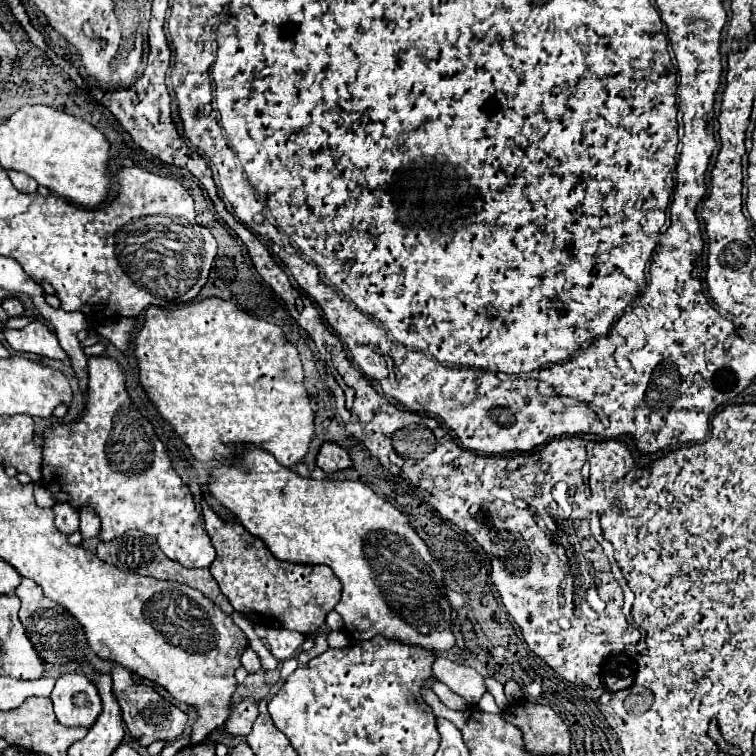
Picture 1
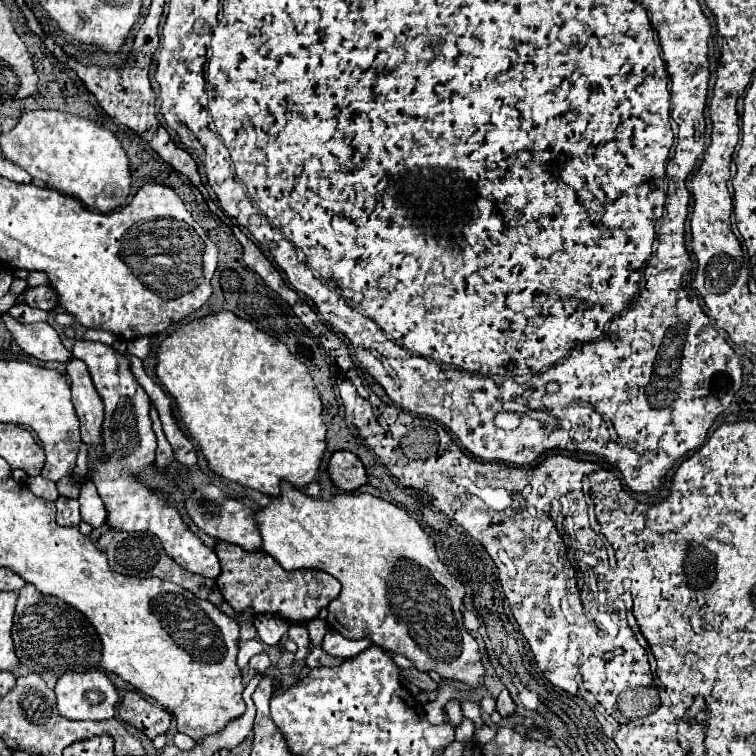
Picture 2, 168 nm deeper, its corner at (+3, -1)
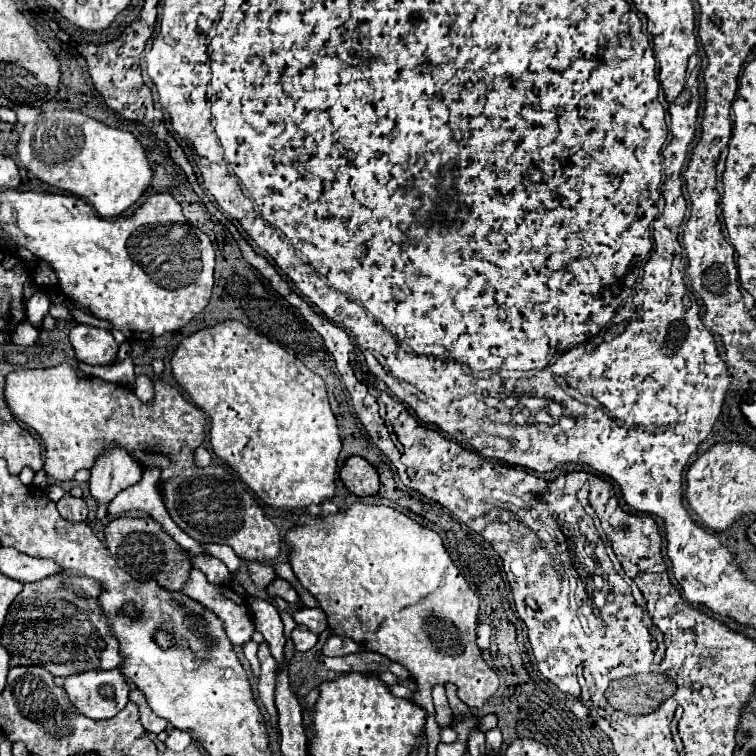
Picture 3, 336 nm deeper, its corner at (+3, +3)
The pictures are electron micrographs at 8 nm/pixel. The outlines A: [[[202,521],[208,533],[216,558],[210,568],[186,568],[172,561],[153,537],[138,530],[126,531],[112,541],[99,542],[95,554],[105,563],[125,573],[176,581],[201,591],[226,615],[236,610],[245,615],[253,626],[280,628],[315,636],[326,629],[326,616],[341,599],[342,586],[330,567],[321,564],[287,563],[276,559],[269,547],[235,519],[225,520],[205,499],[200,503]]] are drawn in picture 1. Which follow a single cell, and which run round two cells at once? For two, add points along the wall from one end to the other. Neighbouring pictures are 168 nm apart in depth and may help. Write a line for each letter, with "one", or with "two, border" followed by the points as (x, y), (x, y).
A: two, border (209, 568), (209, 573), (219, 590), (235, 609)

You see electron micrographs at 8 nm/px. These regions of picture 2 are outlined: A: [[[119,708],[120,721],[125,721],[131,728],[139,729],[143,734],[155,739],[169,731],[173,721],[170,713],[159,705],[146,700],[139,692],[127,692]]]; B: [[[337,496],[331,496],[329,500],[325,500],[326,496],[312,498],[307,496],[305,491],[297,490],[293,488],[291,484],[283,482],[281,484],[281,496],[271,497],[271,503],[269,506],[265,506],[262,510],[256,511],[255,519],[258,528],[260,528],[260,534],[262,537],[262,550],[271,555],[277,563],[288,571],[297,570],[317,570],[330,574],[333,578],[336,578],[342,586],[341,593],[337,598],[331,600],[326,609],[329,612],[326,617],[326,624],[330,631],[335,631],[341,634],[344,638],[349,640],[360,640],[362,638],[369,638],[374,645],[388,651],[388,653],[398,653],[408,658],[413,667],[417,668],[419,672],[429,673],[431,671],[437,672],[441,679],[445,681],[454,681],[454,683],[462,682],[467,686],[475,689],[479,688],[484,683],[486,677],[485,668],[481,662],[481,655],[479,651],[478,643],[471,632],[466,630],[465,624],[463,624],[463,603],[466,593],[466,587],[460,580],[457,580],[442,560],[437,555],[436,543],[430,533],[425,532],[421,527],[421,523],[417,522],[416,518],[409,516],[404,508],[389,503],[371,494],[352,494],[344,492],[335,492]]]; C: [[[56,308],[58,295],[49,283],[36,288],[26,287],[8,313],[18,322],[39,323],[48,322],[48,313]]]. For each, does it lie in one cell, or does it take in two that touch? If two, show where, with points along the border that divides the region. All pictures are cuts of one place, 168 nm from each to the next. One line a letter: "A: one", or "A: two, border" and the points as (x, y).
A: one
B: one
C: two, border (17, 300), (23, 300), (32, 307), (39, 307), (48, 312)

